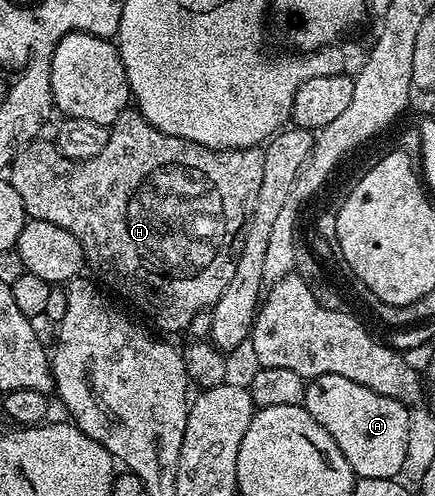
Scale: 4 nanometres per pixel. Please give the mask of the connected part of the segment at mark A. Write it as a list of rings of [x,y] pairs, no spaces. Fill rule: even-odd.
[[[322,375],[310,380],[305,389],[303,406],[333,437],[337,449],[345,453],[345,461],[355,470],[356,476],[361,479],[394,479],[399,470],[407,463],[407,450],[411,447],[411,415],[408,404],[399,403],[393,397],[385,397],[381,393],[373,393],[365,385],[357,385],[357,381],[349,381],[349,377],[340,375]]]

